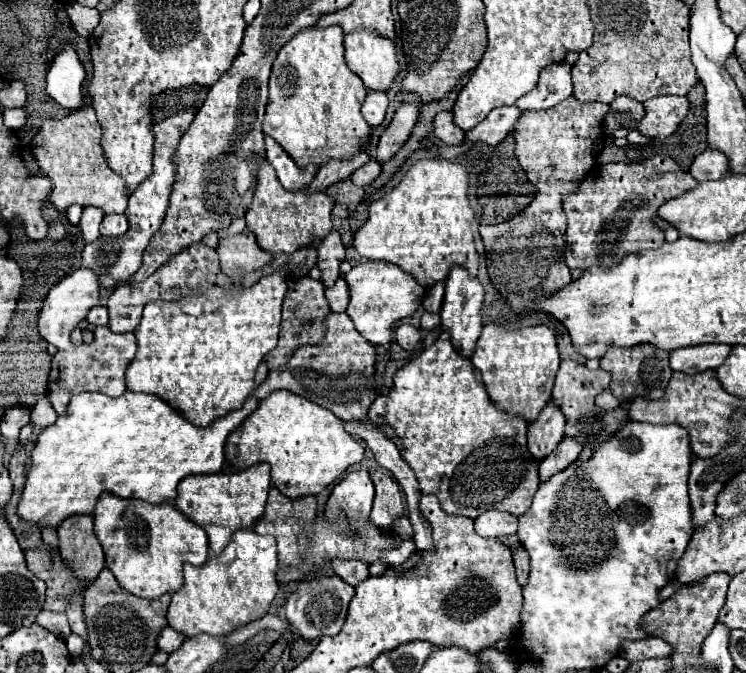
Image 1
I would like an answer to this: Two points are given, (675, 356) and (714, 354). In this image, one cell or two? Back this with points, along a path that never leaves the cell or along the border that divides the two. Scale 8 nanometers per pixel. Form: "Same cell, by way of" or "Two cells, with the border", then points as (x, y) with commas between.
Same cell, by way of (695, 351)

